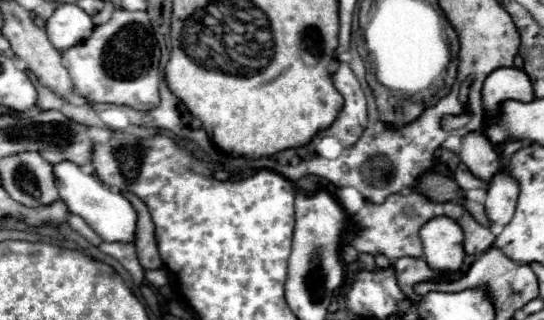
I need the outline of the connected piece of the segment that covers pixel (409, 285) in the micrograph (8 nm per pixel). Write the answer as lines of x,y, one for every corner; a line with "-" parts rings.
401,257
401,259
393,261
393,267
395,267
395,271
397,271
397,279
399,279
401,289
405,291
405,295
409,295
409,297
413,297
413,299
419,299
419,295
413,293
415,283
433,281
433,279
443,281
443,279
449,277
449,275
445,275
445,273
433,271
423,257

